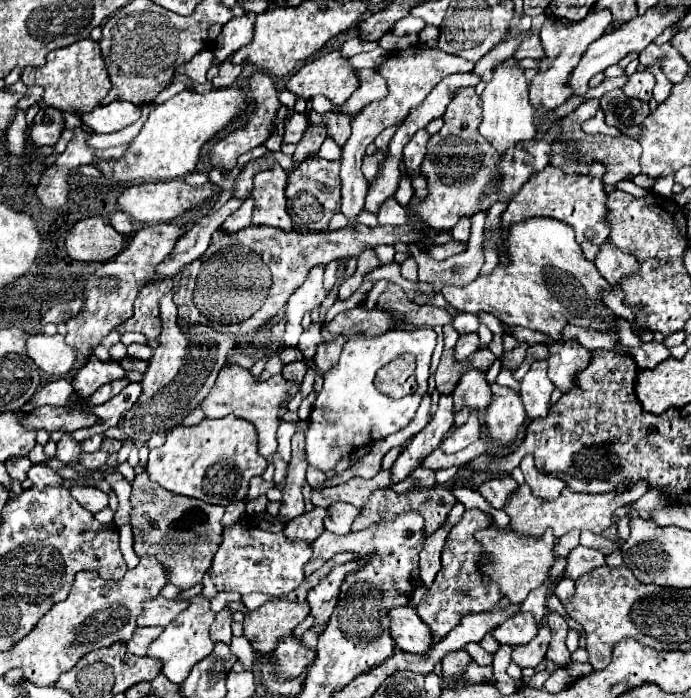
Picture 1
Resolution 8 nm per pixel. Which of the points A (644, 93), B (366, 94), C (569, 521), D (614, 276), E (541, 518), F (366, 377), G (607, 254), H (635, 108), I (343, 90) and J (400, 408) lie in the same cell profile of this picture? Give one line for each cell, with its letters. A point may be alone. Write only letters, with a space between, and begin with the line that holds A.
A
B
C E
D G
F J
H
I

